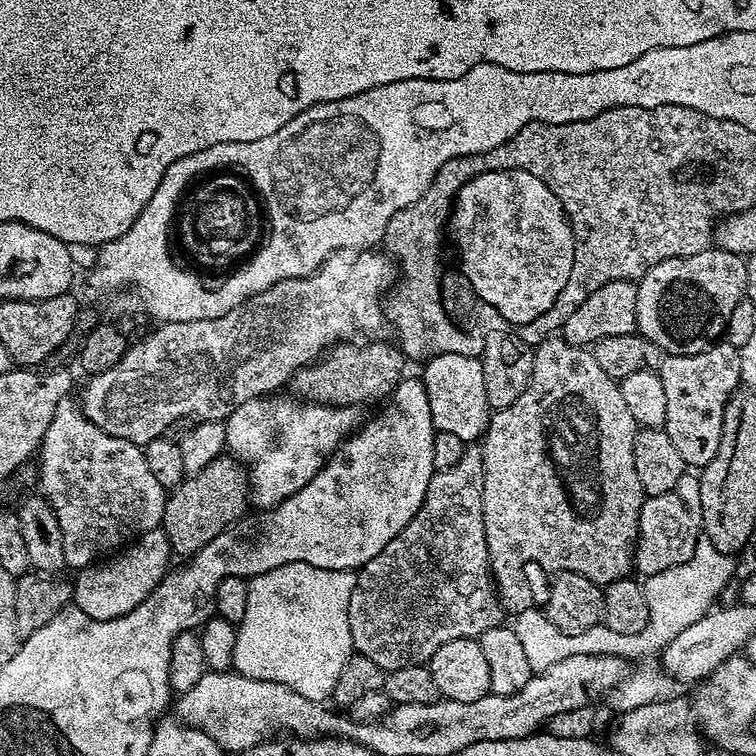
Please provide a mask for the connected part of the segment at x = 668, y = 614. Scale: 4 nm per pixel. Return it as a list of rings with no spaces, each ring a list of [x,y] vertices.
[[[702,538],[690,562],[682,562],[682,566],[670,566],[670,570],[662,570],[643,581],[648,621],[638,634],[614,634],[614,630],[610,630],[602,622],[577,636],[562,634],[562,630],[558,630],[558,626],[554,626],[554,622],[550,622],[539,607],[532,606],[526,606],[515,613],[514,627],[533,673],[545,672],[556,662],[562,662],[564,658],[576,654],[621,656],[625,662],[648,660],[651,656],[659,657],[664,647],[674,642],[674,638],[678,638],[678,634],[682,634],[686,626],[698,622],[698,618],[712,611],[719,601],[716,599],[719,598],[720,591],[728,583],[733,583],[735,570],[735,559],[729,553],[719,552],[707,538]]]

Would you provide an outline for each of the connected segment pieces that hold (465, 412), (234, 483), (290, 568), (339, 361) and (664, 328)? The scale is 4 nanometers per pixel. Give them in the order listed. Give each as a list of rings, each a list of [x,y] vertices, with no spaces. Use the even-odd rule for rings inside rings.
[[[438,354],[431,356],[423,368],[426,398],[430,398],[430,418],[434,418],[437,432],[455,434],[466,442],[479,441],[488,429],[490,415],[479,359],[466,354]]]
[[[222,454],[197,476],[185,478],[178,487],[171,489],[164,501],[162,527],[177,557],[192,556],[210,538],[218,538],[237,520],[243,520],[250,508],[250,476],[245,465],[235,455]]]
[[[294,562],[269,573],[272,576],[272,588],[256,588],[256,583],[248,580],[246,618],[235,629],[231,667],[234,669],[240,664],[236,671],[246,678],[278,682],[282,686],[290,686],[290,690],[302,694],[302,698],[327,701],[338,682],[338,674],[342,674],[342,666],[346,666],[354,654],[348,611],[350,594],[354,594],[356,585],[356,572],[322,570],[306,562]]]
[[[372,338],[369,344],[356,344],[360,342],[341,342],[332,345],[319,360],[299,368],[290,381],[290,388],[296,391],[297,397],[314,404],[339,404],[341,406],[365,406],[371,400],[383,401],[391,396],[393,390],[402,379],[405,357],[395,343],[383,344],[382,341]]]
[[[713,246],[702,250],[702,254],[690,254],[682,258],[666,258],[666,262],[658,262],[658,266],[654,266],[645,276],[640,277],[636,284],[636,332],[645,336],[650,342],[654,342],[654,346],[658,346],[661,353],[670,356],[674,354],[698,354],[699,352],[705,352],[706,349],[712,347],[713,344],[723,337],[724,327],[730,322],[730,313],[733,312],[734,306],[738,306],[738,302],[745,299],[745,286],[746,259],[733,252],[727,252]]]

